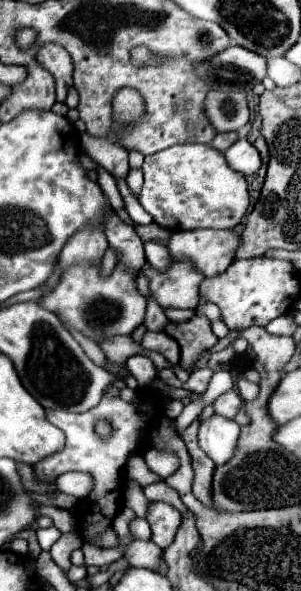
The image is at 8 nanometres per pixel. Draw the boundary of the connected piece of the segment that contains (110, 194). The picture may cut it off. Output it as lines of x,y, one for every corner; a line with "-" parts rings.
97,167
98,172
98,183
103,190
104,194
109,199
112,208
117,211
119,209
124,209
125,204
123,198
117,188
115,179
102,167

